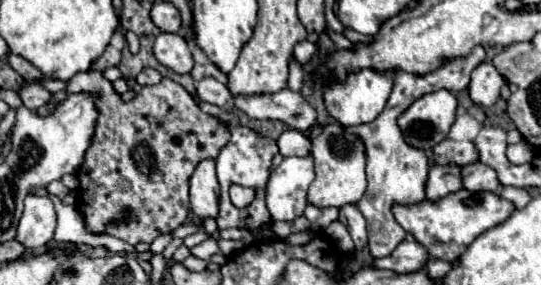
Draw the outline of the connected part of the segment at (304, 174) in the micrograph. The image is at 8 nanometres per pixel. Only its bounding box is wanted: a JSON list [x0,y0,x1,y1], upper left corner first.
[265,155,315,221]

